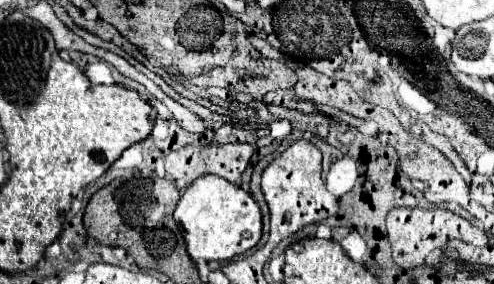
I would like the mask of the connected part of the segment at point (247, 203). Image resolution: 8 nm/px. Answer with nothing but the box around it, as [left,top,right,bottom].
[174,175,262,261]

